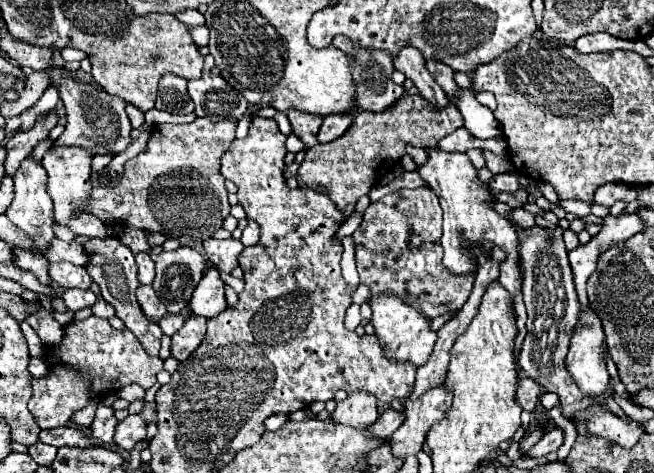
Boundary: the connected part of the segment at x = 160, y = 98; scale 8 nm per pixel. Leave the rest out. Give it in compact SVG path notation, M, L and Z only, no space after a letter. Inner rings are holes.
M163 74L159 80L159 94L155 100L157 110L167 110L171 114L191 114L193 100L187 92L187 80L177 74Z

